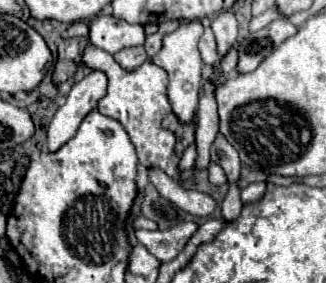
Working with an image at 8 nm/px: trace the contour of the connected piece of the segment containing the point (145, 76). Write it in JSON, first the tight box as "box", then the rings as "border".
{"box":[82,45,182,181],"border":[[[88,45],[84,49],[82,65],[92,70],[100,70],[108,77],[108,91],[98,101],[98,111],[106,117],[118,119],[126,127],[126,131],[138,151],[140,165],[144,165],[146,169],[158,167],[174,181],[180,181],[180,175],[182,175],[182,171],[178,169],[180,155],[176,155],[176,151],[174,151],[176,135],[162,127],[162,119],[170,113],[170,101],[168,101],[168,93],[166,93],[168,73],[162,67],[154,65],[152,59],[146,59],[140,67],[136,67],[134,71],[128,71],[128,69],[120,67],[110,53],[98,49],[94,45]]]}

